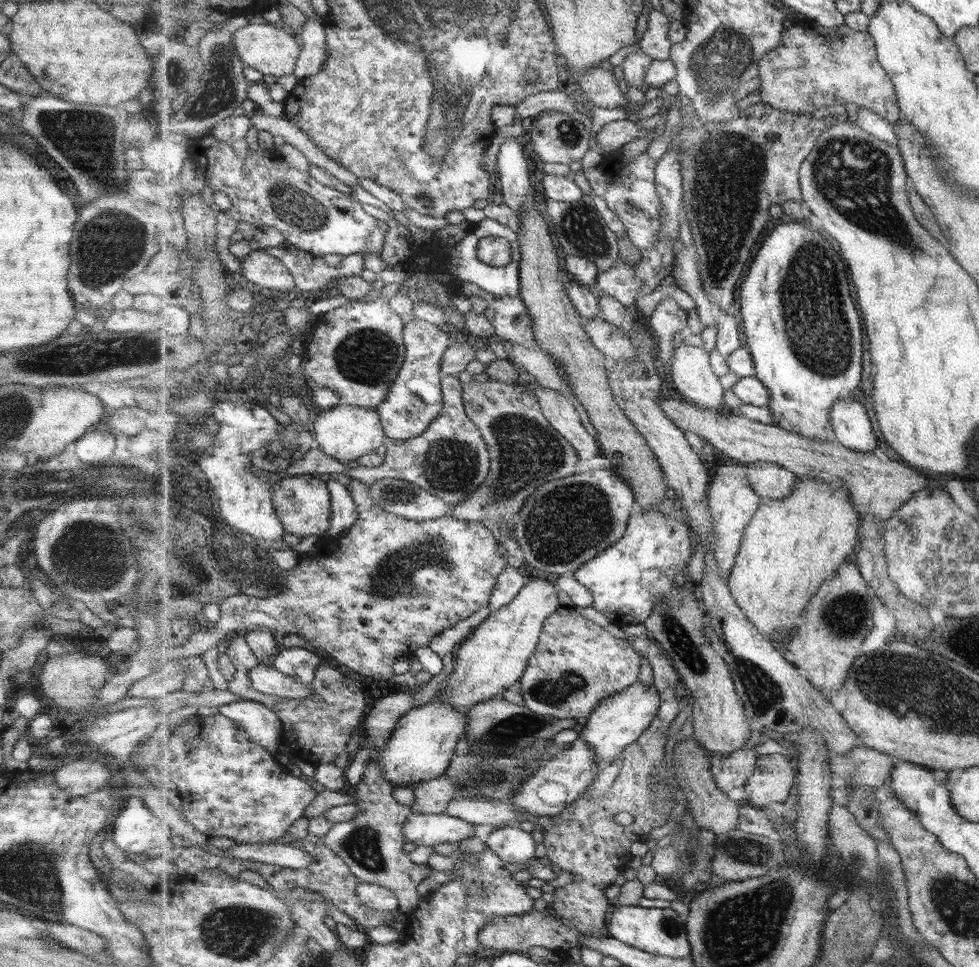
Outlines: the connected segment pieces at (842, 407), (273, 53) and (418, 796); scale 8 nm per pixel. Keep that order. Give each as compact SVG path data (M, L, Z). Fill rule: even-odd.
M844 393L833 406L831 430L833 438L851 451L873 453L879 446L867 408L850 393Z
M249 24L233 34L235 51L241 57L245 66L258 70L262 74L275 77L295 74L297 61L299 60L303 46L301 39L287 30L273 24Z
M446 774L439 778L420 782L412 786L415 802L412 804L414 812L419 814L445 813L449 800L462 788L453 782Z

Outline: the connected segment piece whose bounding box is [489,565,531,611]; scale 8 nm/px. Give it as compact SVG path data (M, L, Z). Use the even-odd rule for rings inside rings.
M505 566L498 576L497 586L493 588L490 609L496 611L511 604L530 581L531 578L519 572L519 566Z

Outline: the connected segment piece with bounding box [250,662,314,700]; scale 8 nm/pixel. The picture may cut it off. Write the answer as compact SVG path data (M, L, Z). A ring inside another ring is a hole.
M262 662L250 672L253 686L266 695L275 695L287 699L301 699L314 695L309 684L301 684L277 670L274 665L264 665Z

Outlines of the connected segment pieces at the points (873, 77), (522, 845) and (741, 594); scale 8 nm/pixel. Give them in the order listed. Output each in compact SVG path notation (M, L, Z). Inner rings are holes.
M813 21L811 26L805 26L805 29L797 25L787 27L781 38L781 45L768 52L759 63L758 78L761 82L757 90L761 90L760 102L795 114L812 114L825 106L841 106L844 102L853 102L860 108L873 110L893 125L902 118L895 83L880 63L876 41L868 31L855 31L846 24L827 28Z
M519 826L499 827L488 834L485 845L505 862L527 862L534 858L537 842Z
M755 462L747 465L747 470L752 488L763 501L747 527L728 585L737 604L761 633L769 640L785 640L799 624L819 589L860 544L861 514L851 505L851 494L843 486L835 487L816 477L798 478L771 462Z

